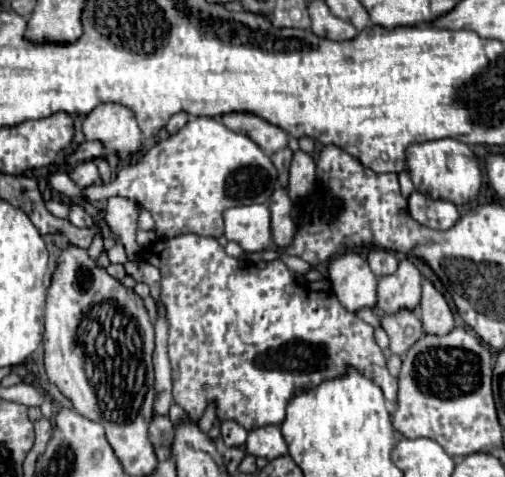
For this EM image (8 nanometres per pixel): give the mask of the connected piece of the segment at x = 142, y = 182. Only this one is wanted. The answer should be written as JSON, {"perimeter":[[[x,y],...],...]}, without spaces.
{"perimeter":[[[191,117],[189,123],[175,135],[169,135],[167,139],[159,141],[151,151],[147,151],[137,163],[121,167],[117,173],[117,179],[111,183],[101,183],[101,185],[89,185],[89,187],[79,187],[71,181],[71,177],[61,171],[49,175],[49,181],[53,189],[61,195],[67,197],[85,197],[89,201],[103,201],[113,195],[131,199],[151,211],[155,219],[155,233],[159,237],[171,239],[177,235],[193,233],[201,237],[213,237],[219,239],[223,235],[223,211],[229,207],[239,207],[239,205],[251,205],[251,203],[267,203],[269,195],[273,195],[277,187],[277,171],[271,163],[271,159],[247,137],[233,133],[227,129],[221,119],[209,119],[209,117]]]}

